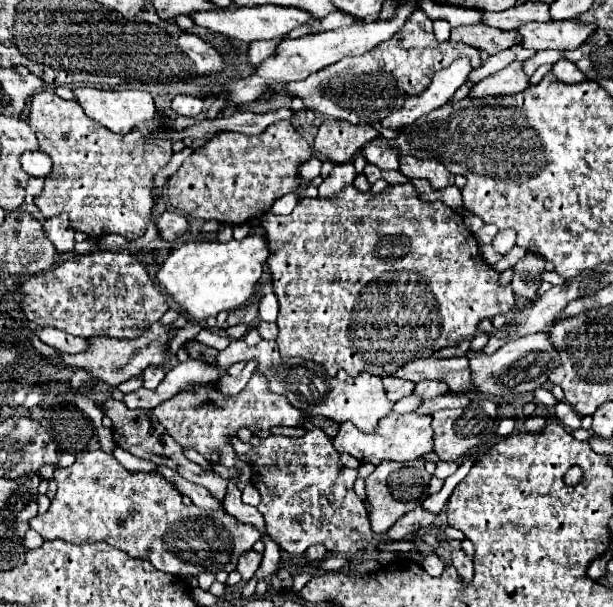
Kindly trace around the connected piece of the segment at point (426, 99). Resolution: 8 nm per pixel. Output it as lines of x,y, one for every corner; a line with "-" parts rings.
470,58
454,60
448,68
434,74
428,90
418,94
418,98
408,98
406,106
402,106
402,110
388,114
388,118
382,120
382,126
392,128
392,130
402,130
402,128
410,126
416,118
432,112
434,108
440,108
468,80
468,74
474,68
476,66
472,66

